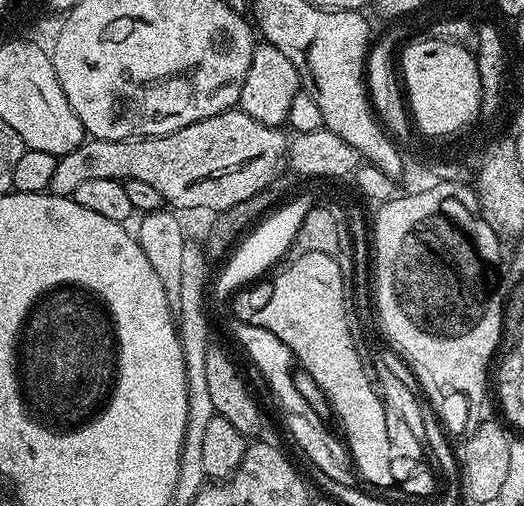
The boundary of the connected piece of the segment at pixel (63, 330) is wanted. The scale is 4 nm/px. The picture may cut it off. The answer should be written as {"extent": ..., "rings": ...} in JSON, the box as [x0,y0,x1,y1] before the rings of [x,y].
{"extent":[18,290,118,426],"rings":[[[53,290],[37,303],[36,307],[28,314],[28,319],[24,321],[22,333],[22,363],[18,372],[22,377],[22,392],[27,403],[33,409],[37,408],[41,412],[41,417],[49,416],[52,420],[57,420],[60,426],[80,426],[89,418],[95,417],[97,413],[105,407],[110,396],[110,389],[114,384],[114,373],[118,368],[118,345],[114,335],[114,325],[105,309],[87,291],[84,290]]]}

